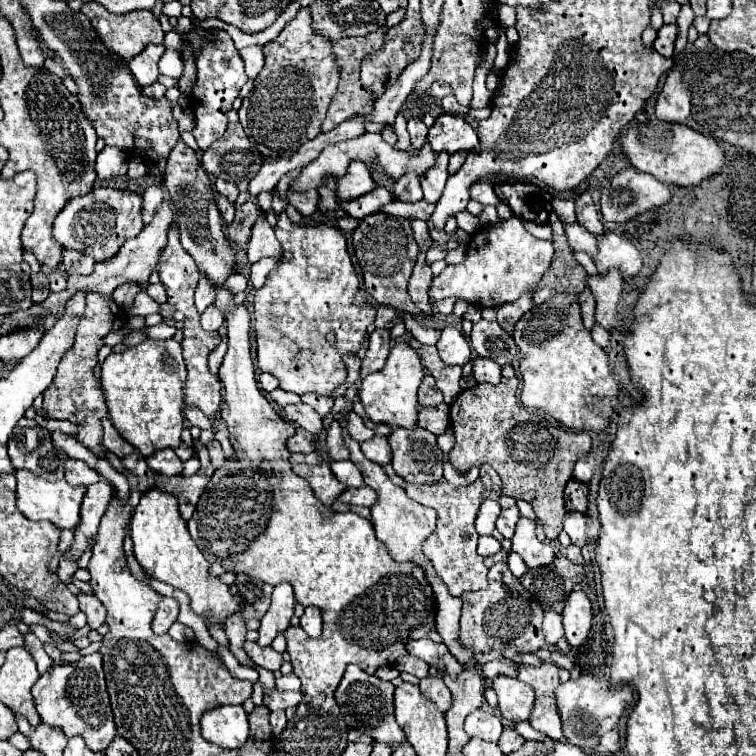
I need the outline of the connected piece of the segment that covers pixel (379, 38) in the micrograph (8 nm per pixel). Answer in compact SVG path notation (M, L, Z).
M382 27L382 29L374 31L374 33L368 33L364 37L344 37L344 39L334 43L334 57L336 57L336 67L338 67L338 73L340 73L340 81L338 81L338 91L332 97L326 119L322 123L322 131L330 131L330 129L334 129L336 125L340 125L342 121L346 121L346 119L350 119L354 115L370 115L372 113L374 95L370 93L370 89L362 87L360 63L370 53L376 53L378 49L382 49L384 39L386 39L386 27Z

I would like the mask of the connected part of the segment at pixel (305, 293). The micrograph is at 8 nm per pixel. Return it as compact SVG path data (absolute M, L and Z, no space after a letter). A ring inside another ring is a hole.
M286 213L278 215L278 223L274 227L276 237L282 245L282 259L274 271L266 277L264 287L260 287L254 295L254 333L258 345L258 367L260 371L268 371L278 377L280 389L292 391L296 395L318 393L332 395L338 385L346 379L346 367L342 363L344 353L358 353L364 341L364 333L376 319L376 307L356 307L354 297L360 291L360 283L350 261L344 235L326 223L316 227L296 225ZM328 333L336 335L336 345L326 341Z

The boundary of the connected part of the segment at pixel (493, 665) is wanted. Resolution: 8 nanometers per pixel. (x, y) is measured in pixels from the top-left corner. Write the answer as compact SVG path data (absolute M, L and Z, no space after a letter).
M494 659L482 667L482 675L490 677L490 679L494 679L498 675L516 677L516 673L518 673L518 667L510 659Z

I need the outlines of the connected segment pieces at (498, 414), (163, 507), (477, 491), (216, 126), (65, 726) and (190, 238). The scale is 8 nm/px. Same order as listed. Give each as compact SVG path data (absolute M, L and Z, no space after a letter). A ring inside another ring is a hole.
M516 377L504 379L498 385L480 383L470 389L464 389L456 397L456 401L450 405L450 425L454 427L454 437L456 437L456 445L450 451L450 461L452 461L454 469L466 473L468 469L480 467L484 463L492 465L494 471L502 479L502 495L528 501L534 507L534 511L546 531L546 537L556 539L562 533L562 519L567 513L566 507L564 507L564 487L572 479L574 463L590 451L590 447L592 447L590 435L586 431L580 431L580 433L568 431L558 421L550 419L548 415L542 415L542 413L536 413L536 411L524 407L518 397L518 379Z
M148 489L146 495L142 495L130 521L130 537L134 541L134 553L138 563L146 571L150 571L154 579L186 591L190 595L194 613L202 617L212 617L216 623L224 625L224 619L228 615L240 611L240 605L234 601L228 585L210 575L210 563L204 559L194 539L190 537L186 521L180 517L178 499L174 499L170 493Z
M446 479L436 485L406 485L406 493L410 499L432 507L438 513L436 529L424 543L424 555L432 561L436 573L454 597L460 597L466 591L480 591L488 587L488 567L484 565L484 557L476 553L478 533L474 531L474 519L482 503L482 491L484 489L480 479L460 489L450 485Z
M210 29L210 31L214 33L214 37L218 37L218 41L214 45L206 45L206 49L198 53L198 61L196 61L198 77L190 93L190 107L196 115L196 127L192 135L198 143L198 149L202 151L206 151L216 139L222 137L222 133L225 133L226 125L228 125L228 111L232 109L232 103L238 97L242 85L248 81L244 73L242 57L238 55L238 49L234 47L230 35L222 29Z
M100 653L86 655L76 663L54 663L44 675L38 677L32 687L32 695L42 723L60 727L66 737L84 737L86 745L92 751L106 751L110 741L116 737L116 725L110 709Z
M178 141L168 157L164 177L166 177L166 189L170 201L176 211L176 225L180 227L182 247L194 257L198 269L208 277L210 285L222 287L224 281L234 273L236 251L224 235L224 223L214 201L214 191L208 173L200 169L196 151L186 147L182 141Z

